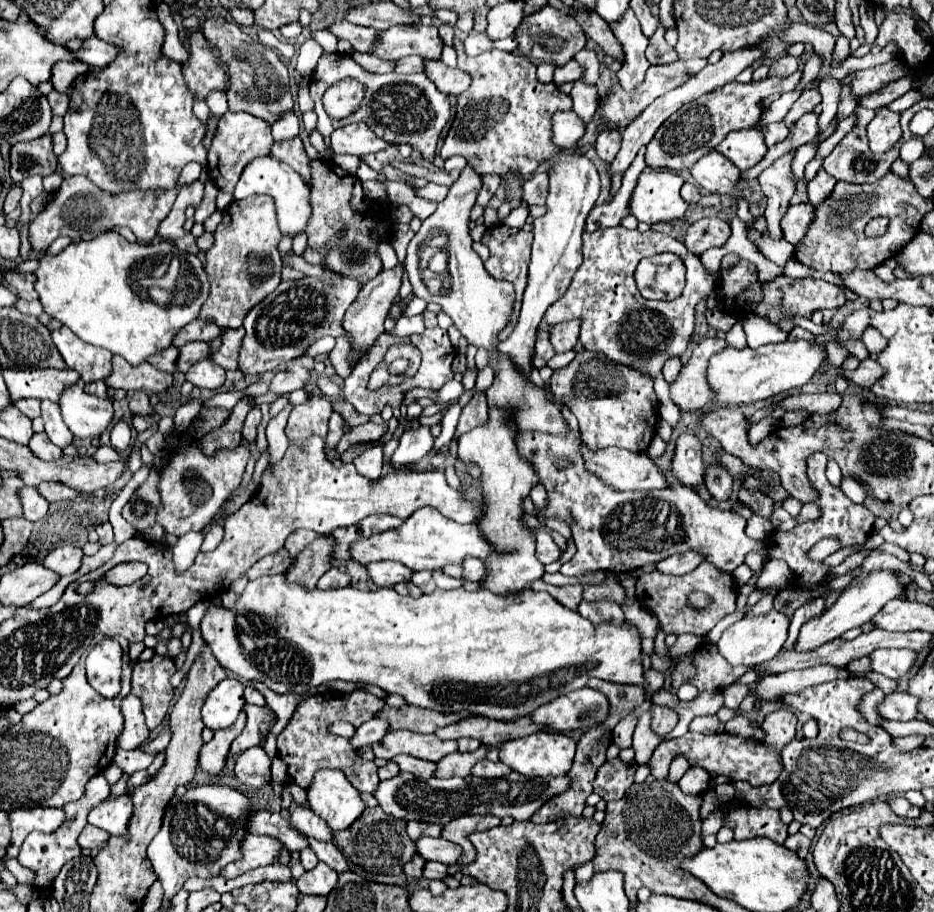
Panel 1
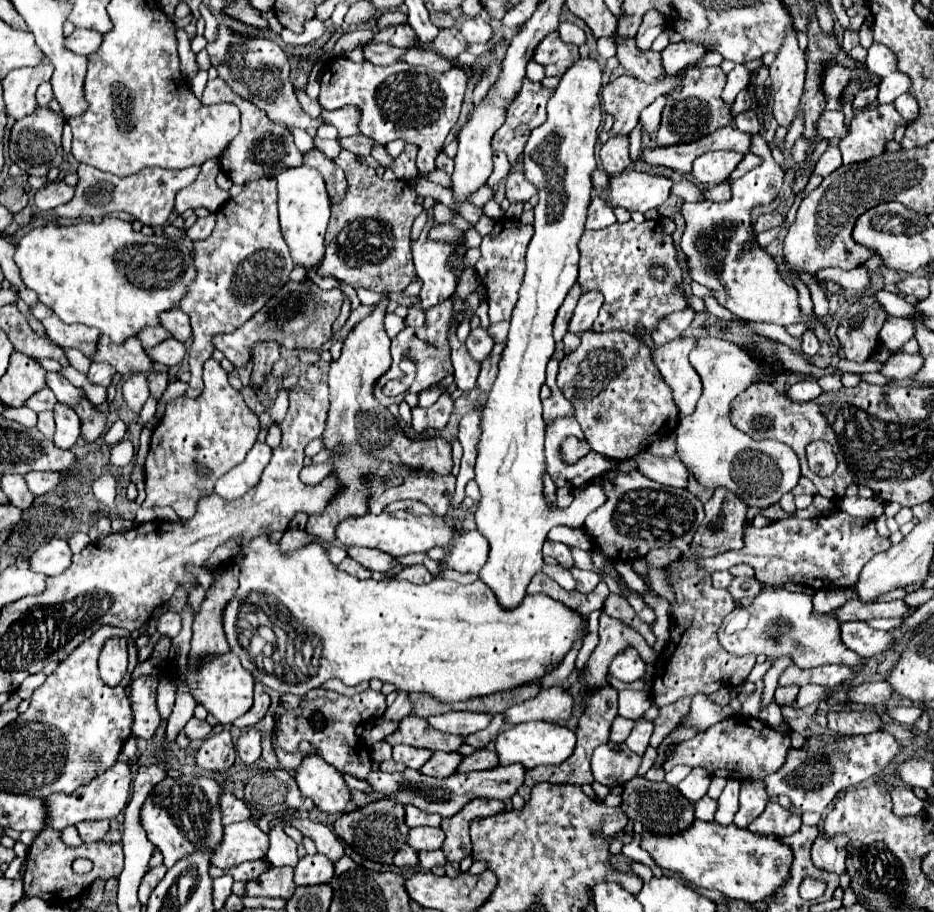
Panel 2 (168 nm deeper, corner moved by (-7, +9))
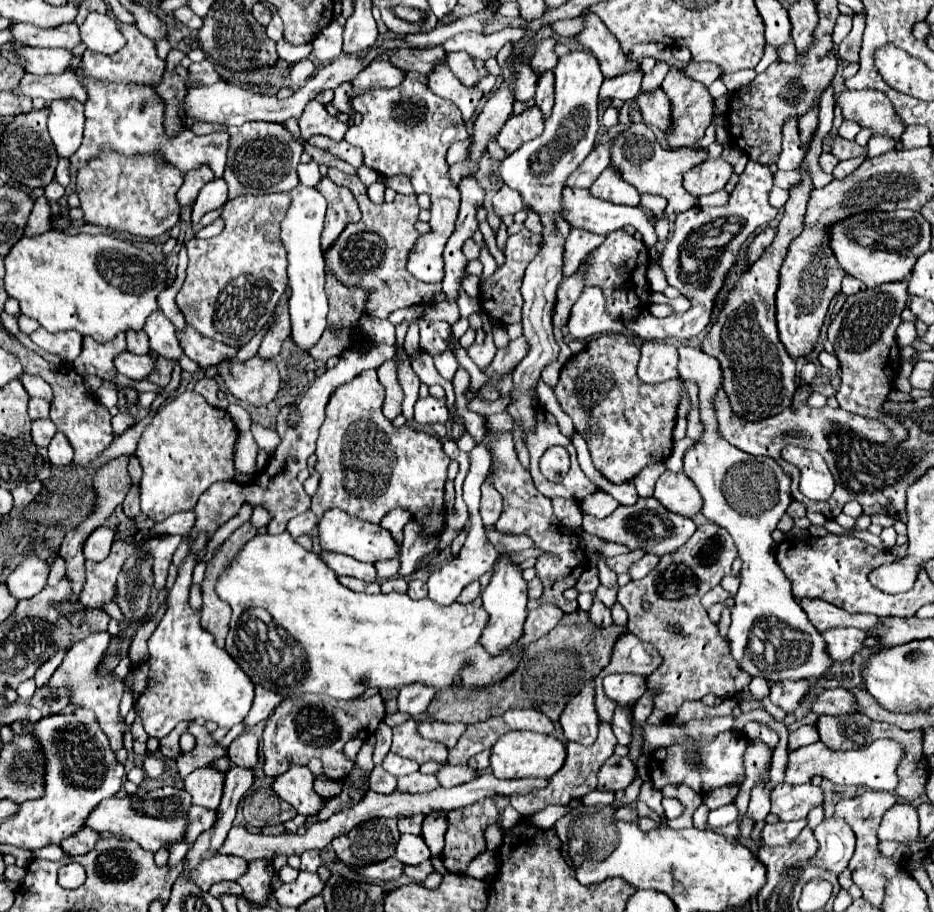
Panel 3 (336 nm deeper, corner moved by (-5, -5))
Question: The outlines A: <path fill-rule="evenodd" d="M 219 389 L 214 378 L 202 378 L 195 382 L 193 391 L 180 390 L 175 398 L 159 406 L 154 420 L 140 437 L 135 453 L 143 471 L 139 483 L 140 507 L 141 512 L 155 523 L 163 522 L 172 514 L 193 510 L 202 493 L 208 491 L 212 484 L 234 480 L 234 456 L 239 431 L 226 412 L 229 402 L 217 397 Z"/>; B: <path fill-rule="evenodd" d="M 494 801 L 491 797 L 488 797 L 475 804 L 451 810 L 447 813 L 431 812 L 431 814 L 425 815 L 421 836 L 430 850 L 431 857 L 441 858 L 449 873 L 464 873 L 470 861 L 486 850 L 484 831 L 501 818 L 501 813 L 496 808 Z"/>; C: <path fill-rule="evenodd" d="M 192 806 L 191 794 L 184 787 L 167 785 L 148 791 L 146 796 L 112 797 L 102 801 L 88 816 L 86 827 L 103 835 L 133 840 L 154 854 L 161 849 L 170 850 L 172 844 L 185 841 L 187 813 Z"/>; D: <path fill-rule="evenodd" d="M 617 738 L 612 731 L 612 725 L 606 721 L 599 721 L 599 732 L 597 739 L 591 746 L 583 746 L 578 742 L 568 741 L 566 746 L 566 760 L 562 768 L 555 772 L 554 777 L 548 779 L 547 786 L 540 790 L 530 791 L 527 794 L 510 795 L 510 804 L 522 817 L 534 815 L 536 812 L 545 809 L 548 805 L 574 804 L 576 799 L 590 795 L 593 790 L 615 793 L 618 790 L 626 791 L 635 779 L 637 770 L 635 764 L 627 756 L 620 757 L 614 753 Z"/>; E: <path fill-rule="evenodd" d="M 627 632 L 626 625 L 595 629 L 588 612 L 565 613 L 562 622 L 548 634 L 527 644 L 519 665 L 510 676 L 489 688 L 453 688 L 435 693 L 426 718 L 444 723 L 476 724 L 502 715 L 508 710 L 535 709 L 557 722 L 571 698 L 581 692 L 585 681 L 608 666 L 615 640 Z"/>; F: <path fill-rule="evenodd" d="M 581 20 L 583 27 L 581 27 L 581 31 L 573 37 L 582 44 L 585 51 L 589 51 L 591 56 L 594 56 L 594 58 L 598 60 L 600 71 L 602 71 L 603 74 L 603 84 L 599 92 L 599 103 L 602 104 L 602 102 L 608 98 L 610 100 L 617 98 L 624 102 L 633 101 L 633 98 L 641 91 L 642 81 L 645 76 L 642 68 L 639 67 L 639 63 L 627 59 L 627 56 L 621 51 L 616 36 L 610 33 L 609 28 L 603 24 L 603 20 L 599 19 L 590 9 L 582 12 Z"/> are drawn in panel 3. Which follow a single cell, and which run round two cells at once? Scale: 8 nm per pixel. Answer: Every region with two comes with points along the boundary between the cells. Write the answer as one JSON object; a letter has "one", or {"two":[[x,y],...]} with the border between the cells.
{"A":{"two":[[193,391],[199,393],[211,405],[225,410]]},"B":{"two":[[447,813],[447,828],[444,833],[441,857]]},"C":"one","D":{"two":[[613,754],[601,764],[596,772],[597,788]]},"E":"one","F":{"two":[[638,68],[623,71],[620,74],[603,79]]}}

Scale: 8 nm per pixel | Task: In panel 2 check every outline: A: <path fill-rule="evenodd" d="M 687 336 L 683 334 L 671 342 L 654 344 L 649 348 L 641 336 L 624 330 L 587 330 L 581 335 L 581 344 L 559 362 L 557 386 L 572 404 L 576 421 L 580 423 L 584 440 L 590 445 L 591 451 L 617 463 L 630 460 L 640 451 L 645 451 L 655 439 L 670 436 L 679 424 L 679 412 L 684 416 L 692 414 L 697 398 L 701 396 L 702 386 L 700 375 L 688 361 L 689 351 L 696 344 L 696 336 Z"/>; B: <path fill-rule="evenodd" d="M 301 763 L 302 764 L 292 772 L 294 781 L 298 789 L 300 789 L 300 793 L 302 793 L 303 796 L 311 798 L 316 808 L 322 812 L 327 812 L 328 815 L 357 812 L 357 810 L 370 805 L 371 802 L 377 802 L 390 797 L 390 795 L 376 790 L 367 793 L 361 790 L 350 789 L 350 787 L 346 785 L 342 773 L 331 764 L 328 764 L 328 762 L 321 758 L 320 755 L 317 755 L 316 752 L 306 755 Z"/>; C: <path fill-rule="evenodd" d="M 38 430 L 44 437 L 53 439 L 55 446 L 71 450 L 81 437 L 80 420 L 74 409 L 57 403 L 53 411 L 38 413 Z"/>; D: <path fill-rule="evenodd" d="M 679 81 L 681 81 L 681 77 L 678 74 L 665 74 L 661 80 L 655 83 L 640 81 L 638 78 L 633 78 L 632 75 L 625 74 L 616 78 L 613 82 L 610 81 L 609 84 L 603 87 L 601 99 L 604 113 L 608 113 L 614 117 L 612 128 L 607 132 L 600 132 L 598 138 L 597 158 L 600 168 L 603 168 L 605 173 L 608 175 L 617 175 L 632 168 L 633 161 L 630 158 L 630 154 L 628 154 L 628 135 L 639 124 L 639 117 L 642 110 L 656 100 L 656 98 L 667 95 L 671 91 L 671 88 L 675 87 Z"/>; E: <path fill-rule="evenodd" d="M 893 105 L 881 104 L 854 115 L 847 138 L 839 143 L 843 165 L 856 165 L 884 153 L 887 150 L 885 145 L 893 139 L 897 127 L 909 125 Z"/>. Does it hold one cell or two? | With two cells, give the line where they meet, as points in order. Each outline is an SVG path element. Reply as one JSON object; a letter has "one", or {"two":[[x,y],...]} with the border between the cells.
{"A":{"two":[[650,348],[648,356],[670,388],[673,402],[679,411]]},"B":{"two":[[350,789],[348,800],[343,809],[344,812]]},"C":{"two":[[53,411],[54,425],[53,438]]},"D":{"two":[[627,137],[613,136],[598,146]]},"E":"one"}

